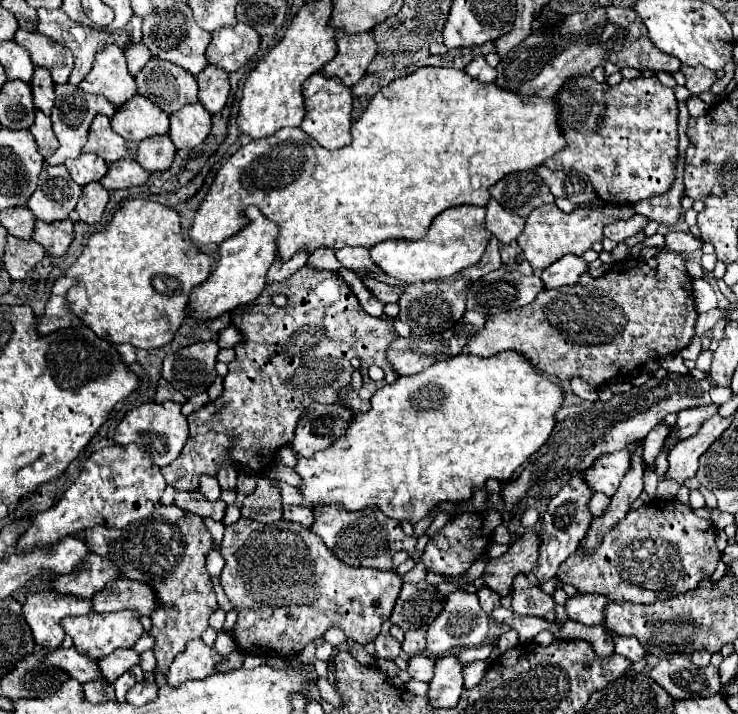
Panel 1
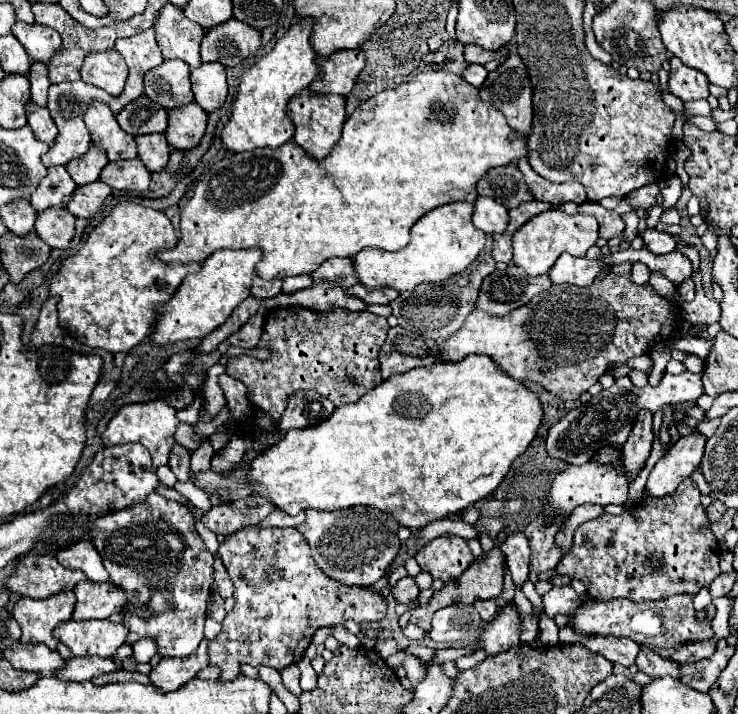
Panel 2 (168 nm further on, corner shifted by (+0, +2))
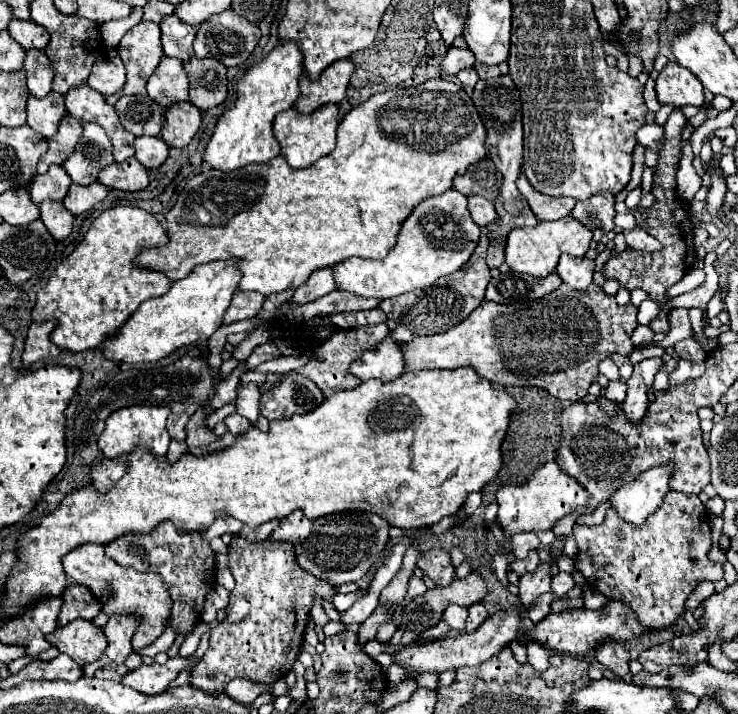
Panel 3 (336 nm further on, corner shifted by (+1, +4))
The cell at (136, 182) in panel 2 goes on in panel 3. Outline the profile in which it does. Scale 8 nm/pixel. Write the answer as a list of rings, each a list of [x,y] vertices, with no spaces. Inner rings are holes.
[[[135,157],[103,167],[103,171],[99,173],[99,181],[111,189],[121,191],[139,191],[149,185],[147,169]]]

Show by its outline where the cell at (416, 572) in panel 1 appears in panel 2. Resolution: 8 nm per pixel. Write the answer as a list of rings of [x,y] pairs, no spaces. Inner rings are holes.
[[[408,575],[408,577],[404,577],[404,579],[400,579],[394,587],[392,587],[392,597],[394,597],[394,601],[396,603],[408,603],[408,601],[412,601],[412,599],[416,599],[418,597],[418,585],[414,583],[414,579]]]

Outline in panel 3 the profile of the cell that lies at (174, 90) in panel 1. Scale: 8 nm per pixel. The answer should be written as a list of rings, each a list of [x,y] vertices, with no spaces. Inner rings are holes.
[[[163,57],[155,73],[147,83],[147,93],[161,107],[171,107],[179,101],[187,101],[189,95],[189,79],[183,71],[183,61],[173,57]]]

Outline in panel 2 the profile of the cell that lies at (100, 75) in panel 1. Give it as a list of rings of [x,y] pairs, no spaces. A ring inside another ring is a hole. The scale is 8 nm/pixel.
[[[116,49],[102,53],[90,53],[82,65],[82,81],[110,95],[120,95],[128,77],[128,67],[124,57]]]

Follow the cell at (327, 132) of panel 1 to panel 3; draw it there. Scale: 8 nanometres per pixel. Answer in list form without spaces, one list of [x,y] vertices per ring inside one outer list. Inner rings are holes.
[[[335,103],[323,105],[323,107],[319,107],[319,109],[315,109],[313,113],[307,113],[307,115],[295,111],[295,107],[293,107],[293,109],[283,111],[275,117],[273,131],[275,131],[275,137],[281,143],[281,153],[287,157],[289,165],[297,169],[297,167],[313,165],[319,157],[327,155],[335,147],[337,123],[339,123],[339,109],[337,109]]]

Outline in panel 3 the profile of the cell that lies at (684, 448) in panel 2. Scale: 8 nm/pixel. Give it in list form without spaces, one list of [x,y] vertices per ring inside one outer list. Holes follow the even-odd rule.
[[[671,463],[663,467],[651,467],[651,471],[645,471],[635,481],[625,483],[611,495],[613,507],[625,521],[641,525],[649,513],[661,507],[665,495],[669,493],[667,483],[671,481],[671,471],[675,471]]]

